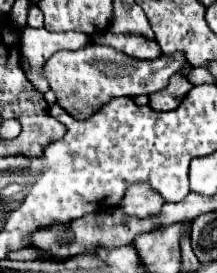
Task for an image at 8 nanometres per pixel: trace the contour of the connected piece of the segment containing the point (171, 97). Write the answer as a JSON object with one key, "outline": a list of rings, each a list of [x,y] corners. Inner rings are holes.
{"outline":[[[176,73],[176,75],[172,75],[172,79],[164,91],[156,91],[150,95],[150,105],[156,111],[172,111],[182,103],[184,93],[188,93],[192,87],[194,85],[188,83],[186,75]]]}

